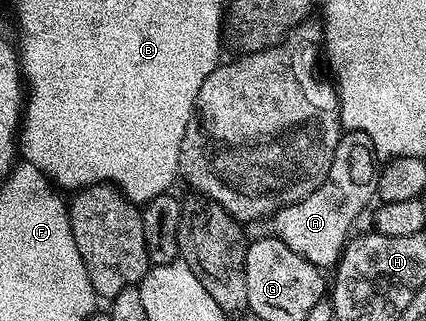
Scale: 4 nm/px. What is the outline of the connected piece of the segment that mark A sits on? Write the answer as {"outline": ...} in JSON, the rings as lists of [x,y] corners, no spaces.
{"outline":[[[352,128],[347,132],[340,136],[333,151],[333,163],[322,183],[312,193],[305,195],[305,199],[277,210],[273,218],[274,236],[279,237],[289,251],[297,251],[301,259],[309,259],[309,263],[324,271],[334,270],[338,265],[343,248],[356,228],[355,220],[362,215],[371,197],[373,201],[376,196],[375,148],[371,146],[369,135],[365,135],[361,129]]]}

